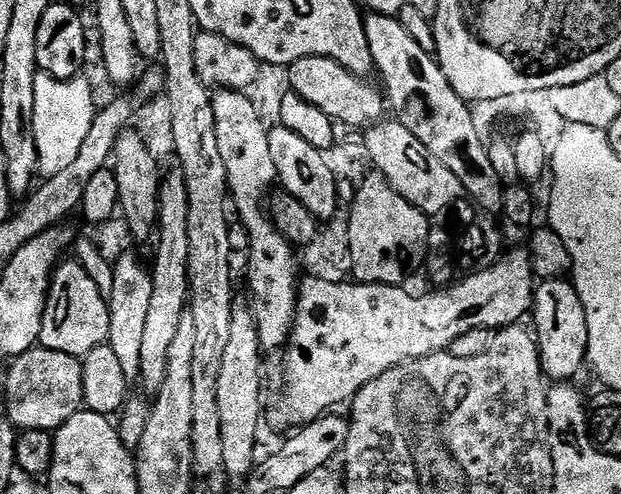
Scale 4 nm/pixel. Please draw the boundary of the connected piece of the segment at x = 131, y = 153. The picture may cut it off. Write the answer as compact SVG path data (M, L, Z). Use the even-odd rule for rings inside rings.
M124 133L116 139L114 148L107 159L106 170L110 171L118 187L117 208L114 218L107 225L107 237L100 239L100 248L110 257L118 258L124 256L131 249L145 242L151 235L158 222L158 189L161 184L160 174L155 174L157 169L155 161L147 151L144 143L135 135Z

